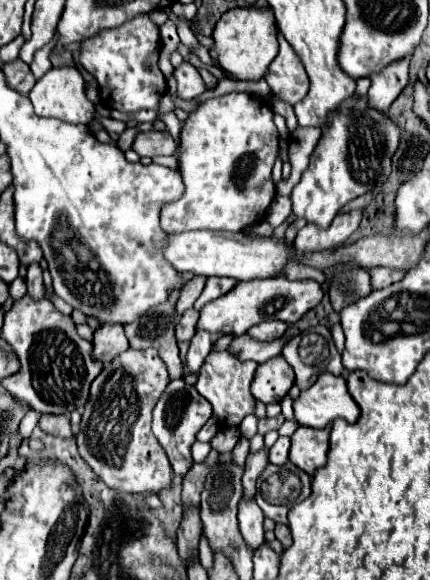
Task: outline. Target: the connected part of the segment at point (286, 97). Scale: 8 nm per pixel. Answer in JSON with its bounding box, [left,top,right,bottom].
[266,32,308,104]

